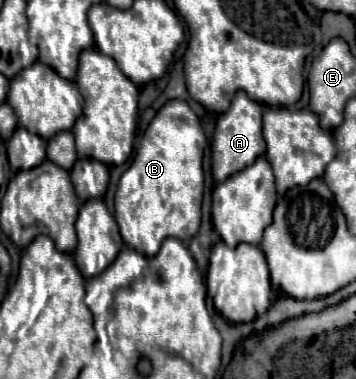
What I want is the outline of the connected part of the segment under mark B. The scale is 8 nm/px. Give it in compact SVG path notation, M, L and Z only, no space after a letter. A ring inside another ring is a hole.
M184 100L166 102L154 120L150 122L146 134L140 140L132 166L122 174L116 190L116 222L124 242L136 252L152 258L158 254L164 238L172 236L178 240L188 240L196 236L200 228L200 208L204 192L204 174L202 174L202 154L206 148L206 136L200 126L198 116L190 110Z

